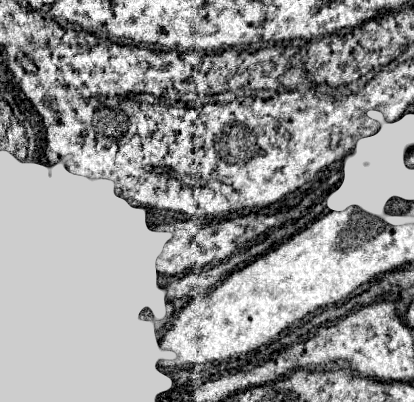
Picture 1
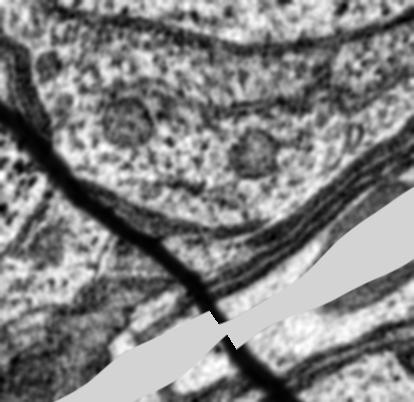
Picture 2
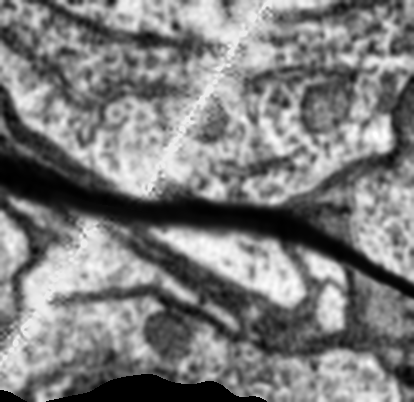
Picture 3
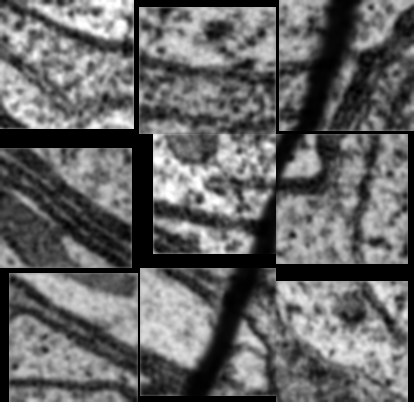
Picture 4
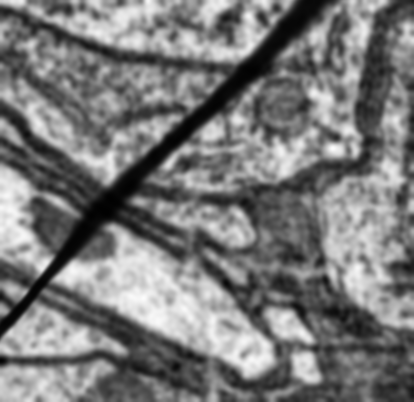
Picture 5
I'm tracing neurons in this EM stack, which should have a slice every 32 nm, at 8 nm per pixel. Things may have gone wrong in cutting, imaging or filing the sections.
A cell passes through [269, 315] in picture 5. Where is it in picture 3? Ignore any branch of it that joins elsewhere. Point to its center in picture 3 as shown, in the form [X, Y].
[320, 262]

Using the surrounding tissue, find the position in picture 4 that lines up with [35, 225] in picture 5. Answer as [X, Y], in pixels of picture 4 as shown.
[4, 228]

